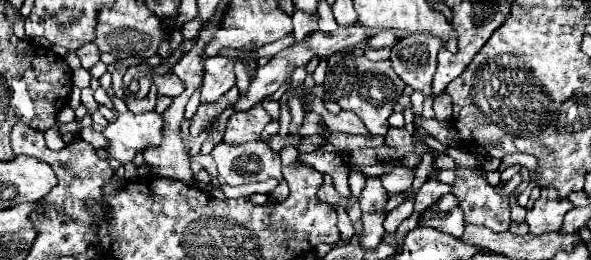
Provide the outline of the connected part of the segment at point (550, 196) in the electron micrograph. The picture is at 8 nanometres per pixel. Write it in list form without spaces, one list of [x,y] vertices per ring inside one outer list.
[[[541,189],[539,199],[535,201],[533,209],[527,213],[527,225],[531,235],[545,235],[561,229],[563,215],[571,209],[573,205],[567,199],[559,199],[555,189]]]

